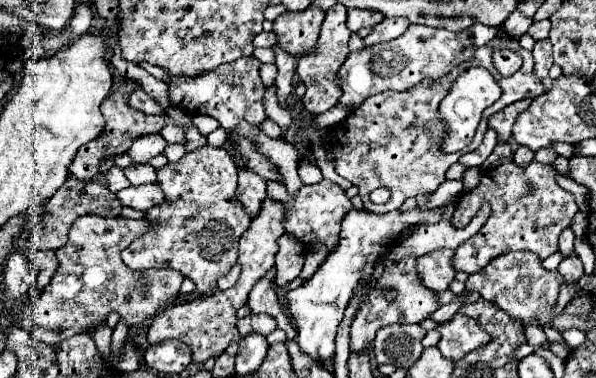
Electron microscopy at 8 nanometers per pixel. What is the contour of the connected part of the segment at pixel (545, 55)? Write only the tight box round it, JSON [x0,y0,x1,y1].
[533,40,553,80]

